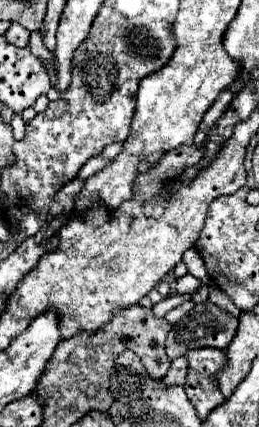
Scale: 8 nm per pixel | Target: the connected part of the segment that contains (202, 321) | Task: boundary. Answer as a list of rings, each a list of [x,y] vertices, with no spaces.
[[[204,302],[182,316],[180,322],[172,324],[166,338],[166,356],[170,360],[184,356],[196,348],[226,348],[234,338],[238,318],[220,310],[212,302]]]

